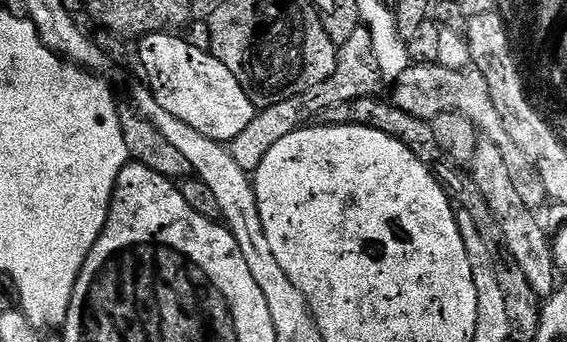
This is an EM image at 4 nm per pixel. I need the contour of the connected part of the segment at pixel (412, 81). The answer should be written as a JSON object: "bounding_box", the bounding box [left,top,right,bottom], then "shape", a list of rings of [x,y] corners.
{"bounding_box":[393,62,548,210],"shape":[[[438,62],[412,63],[411,67],[405,70],[405,74],[401,74],[394,88],[393,102],[401,110],[405,110],[405,114],[413,114],[413,118],[431,121],[437,118],[437,114],[446,112],[465,114],[465,118],[473,122],[476,130],[489,142],[493,142],[497,150],[501,150],[502,156],[505,157],[505,166],[509,166],[509,179],[513,181],[513,187],[516,188],[517,195],[521,197],[521,202],[525,202],[525,206],[536,210],[542,209],[542,204],[548,203],[545,186],[541,186],[541,178],[533,162],[529,162],[529,158],[521,154],[517,142],[513,142],[511,135],[505,131],[505,121],[493,103],[493,94],[489,94],[489,82],[485,82],[482,74],[474,70],[449,70]]]}

